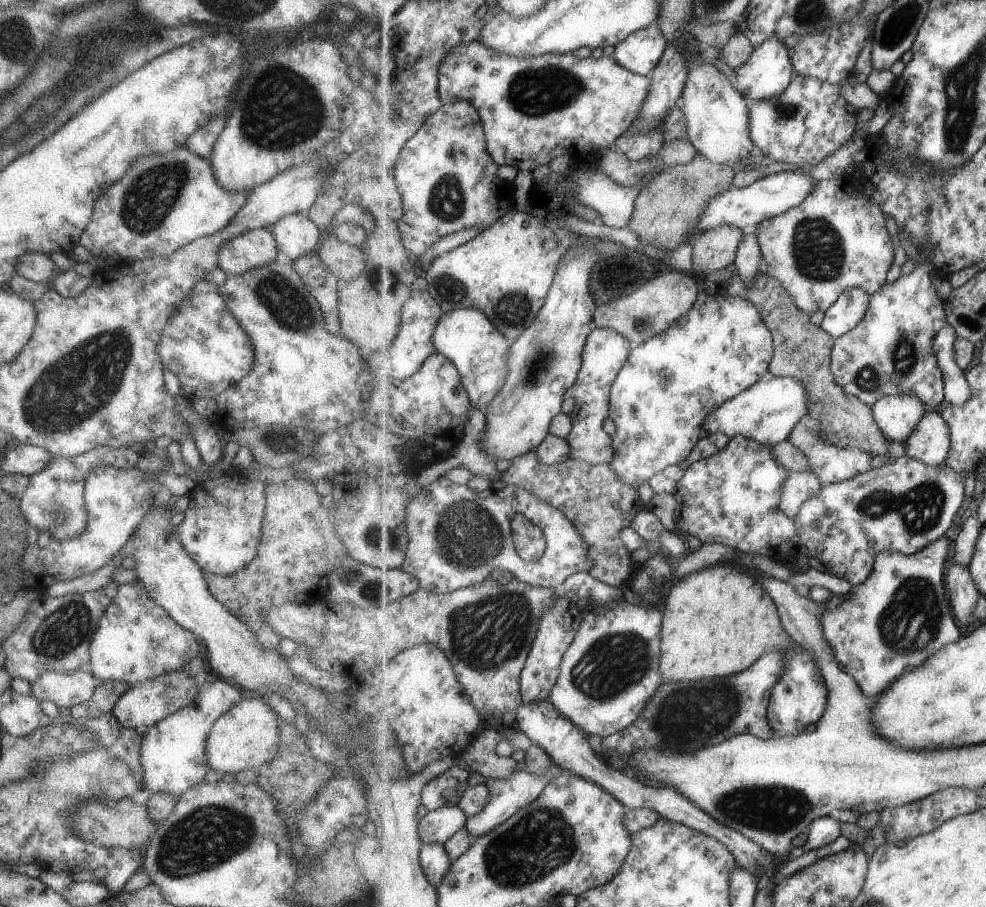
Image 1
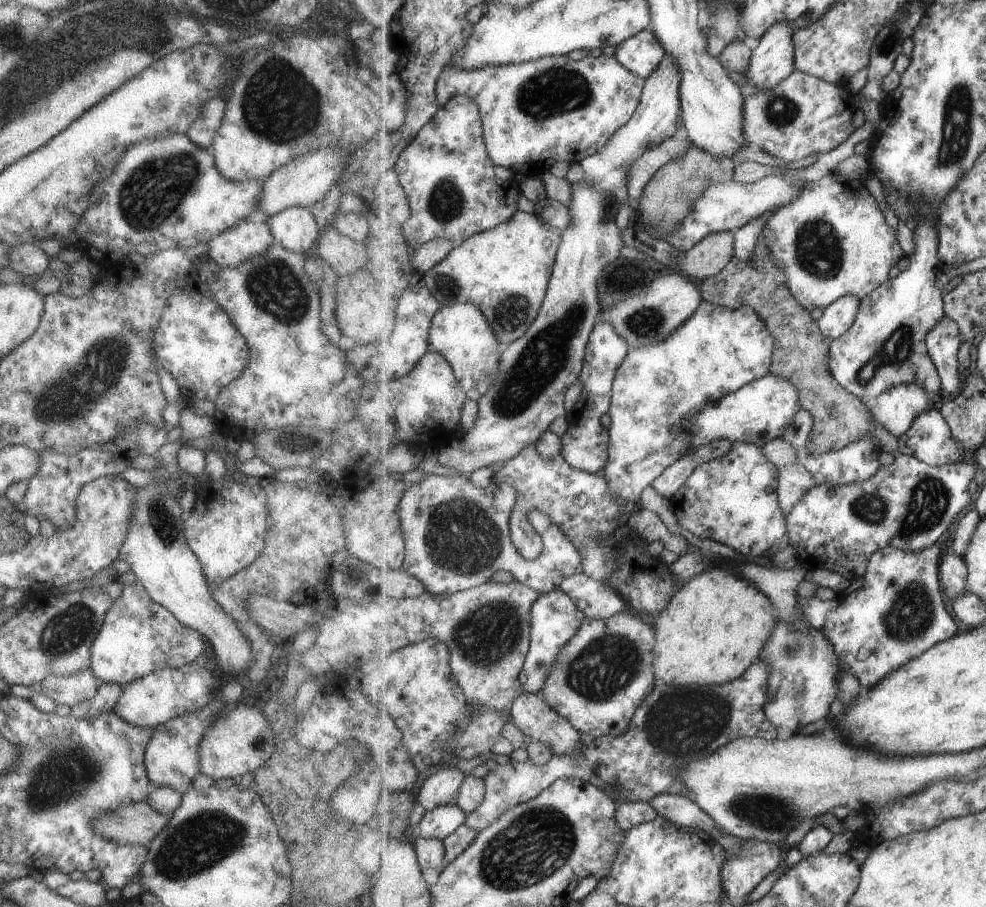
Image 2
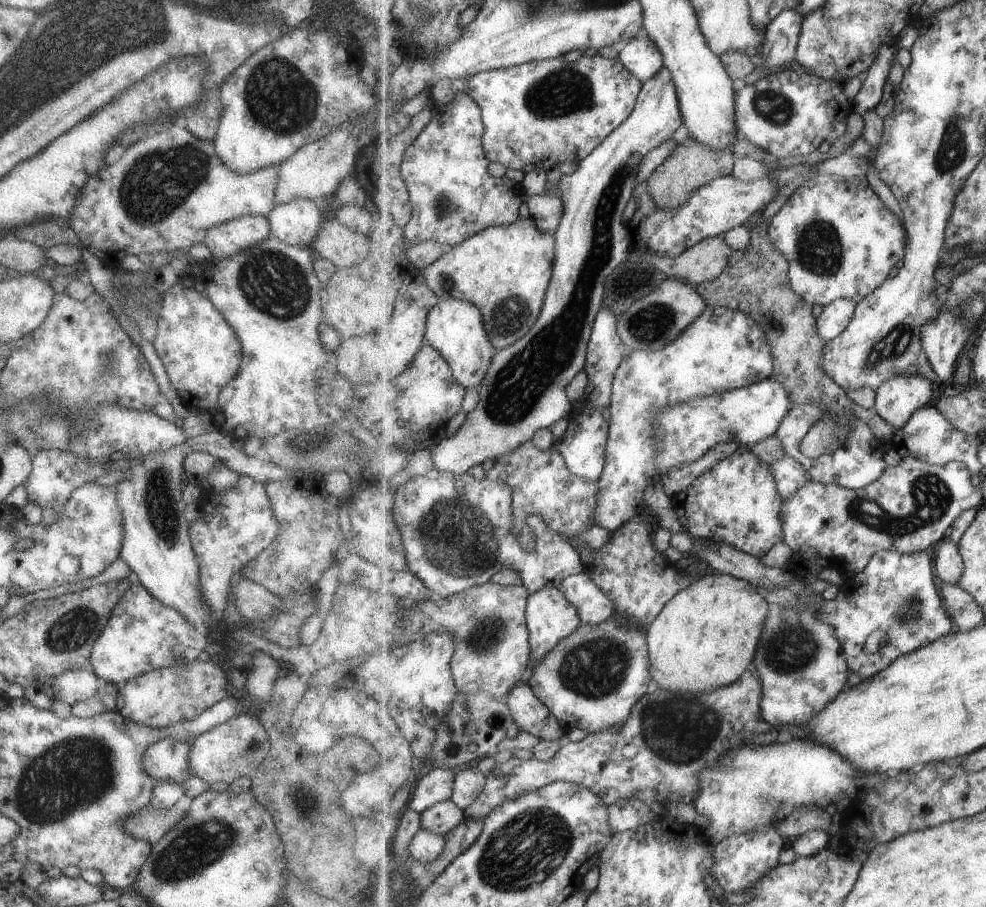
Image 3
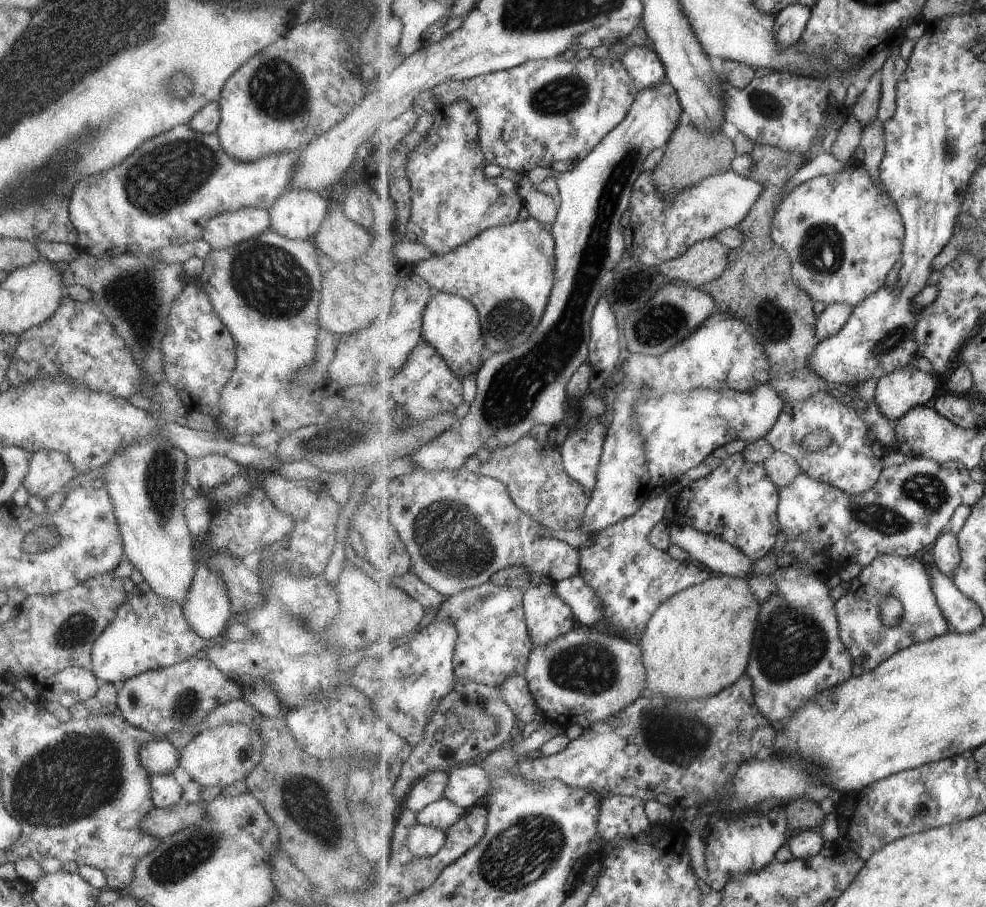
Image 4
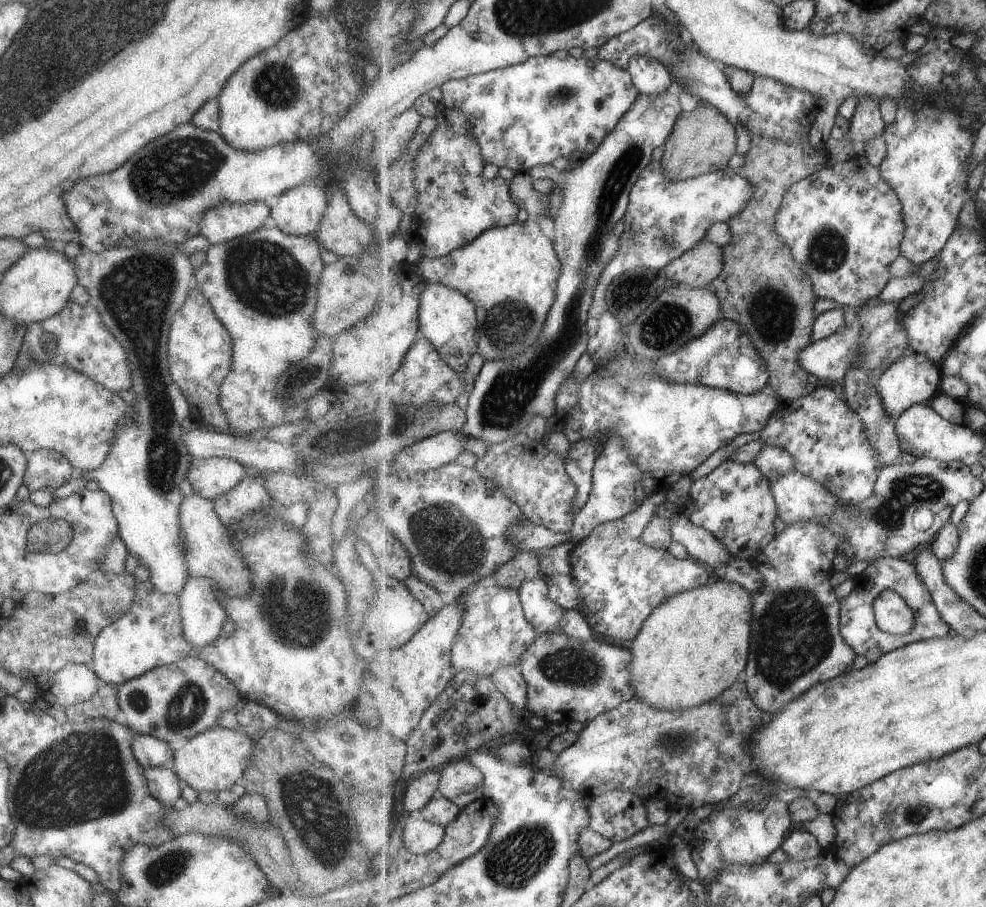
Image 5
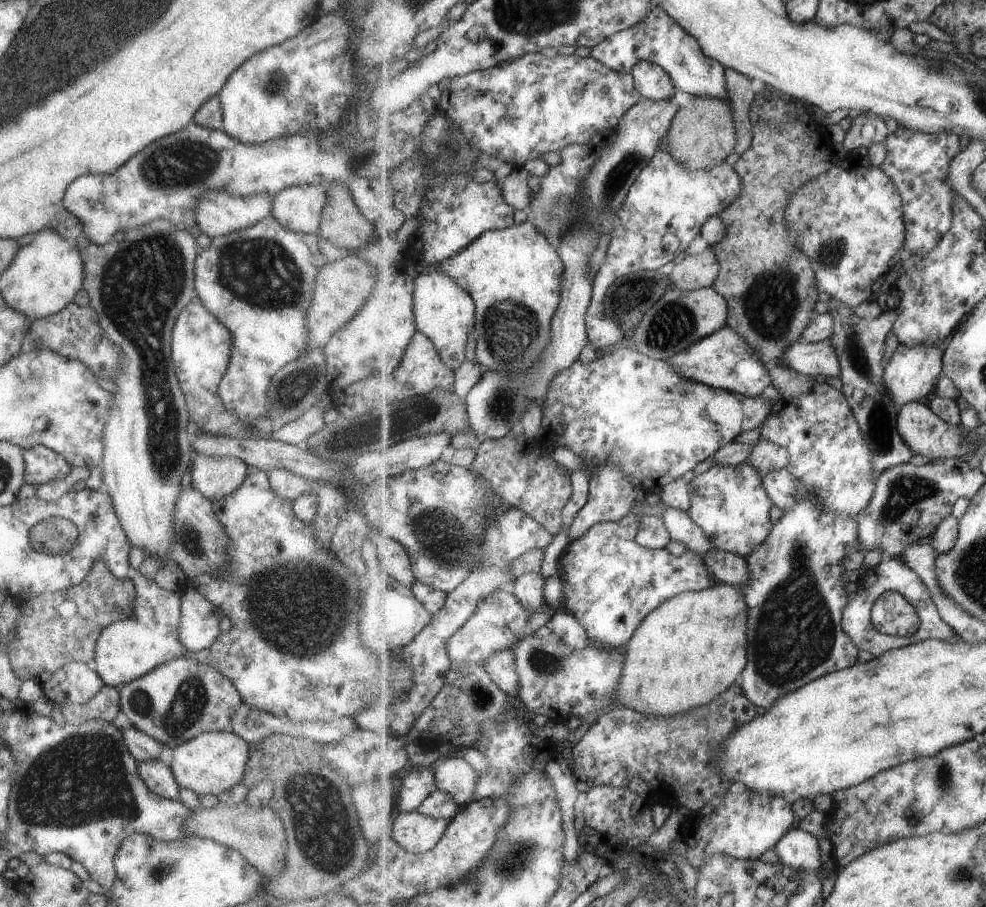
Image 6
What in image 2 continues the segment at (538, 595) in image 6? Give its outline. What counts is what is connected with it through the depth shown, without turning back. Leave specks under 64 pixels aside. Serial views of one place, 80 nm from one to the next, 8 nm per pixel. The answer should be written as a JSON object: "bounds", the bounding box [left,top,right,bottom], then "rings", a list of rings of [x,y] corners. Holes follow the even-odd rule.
{"bounds":[520,588,586,694],"rings":[[[560,588],[543,593],[532,608],[531,645],[524,670],[520,674],[522,690],[525,693],[540,694],[545,688],[549,673],[554,669],[561,649],[577,634],[585,622],[586,614],[568,594]]]}

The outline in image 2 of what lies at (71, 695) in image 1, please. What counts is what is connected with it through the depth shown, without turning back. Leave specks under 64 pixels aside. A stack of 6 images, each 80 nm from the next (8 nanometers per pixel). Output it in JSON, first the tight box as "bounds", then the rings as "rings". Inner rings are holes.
{"bounds":[33,670,102,708],"rings":[[[85,670],[66,676],[47,675],[33,688],[56,705],[65,704],[71,708],[74,704],[89,700],[102,684],[102,680]]]}

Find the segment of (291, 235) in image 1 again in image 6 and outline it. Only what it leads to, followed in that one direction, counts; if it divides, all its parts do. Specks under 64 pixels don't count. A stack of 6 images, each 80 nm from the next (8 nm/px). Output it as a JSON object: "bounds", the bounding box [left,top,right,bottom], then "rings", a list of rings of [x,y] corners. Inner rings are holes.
{"bounds":[270,183,325,234],"rings":[[[305,183],[288,186],[274,194],[270,215],[290,231],[315,234],[325,197],[322,185]]]}

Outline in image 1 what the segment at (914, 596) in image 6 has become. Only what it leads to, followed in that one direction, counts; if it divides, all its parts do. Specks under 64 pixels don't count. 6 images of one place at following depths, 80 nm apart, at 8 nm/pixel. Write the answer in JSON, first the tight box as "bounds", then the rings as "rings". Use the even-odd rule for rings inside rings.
{"bounds":[822,536,965,709],"rings":[[[942,536],[939,540],[932,542],[928,547],[925,547],[923,551],[917,552],[917,554],[907,556],[895,551],[883,551],[877,555],[876,563],[873,567],[872,575],[862,584],[853,586],[851,592],[845,595],[833,594],[831,600],[825,605],[822,604],[823,614],[822,623],[824,624],[824,633],[828,638],[829,644],[832,646],[832,651],[835,653],[837,662],[841,665],[846,673],[849,673],[857,684],[860,684],[861,690],[868,699],[868,706],[875,709],[878,705],[880,696],[884,694],[884,690],[887,690],[897,679],[900,679],[906,672],[911,672],[921,665],[925,665],[926,662],[936,652],[939,652],[943,647],[948,644],[959,642],[965,635],[965,630],[958,624],[956,617],[952,613],[951,604],[949,602],[948,594],[945,588],[947,564],[951,560],[951,545],[953,542],[949,541],[949,538]]]}

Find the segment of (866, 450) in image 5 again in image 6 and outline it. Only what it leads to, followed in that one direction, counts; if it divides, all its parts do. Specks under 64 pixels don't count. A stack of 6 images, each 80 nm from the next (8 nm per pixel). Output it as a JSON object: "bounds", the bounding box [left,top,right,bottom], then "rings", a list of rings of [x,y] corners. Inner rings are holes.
{"bounds":[738,383,881,709],"rings":[[[826,383],[813,387],[809,394],[802,394],[798,397],[781,398],[776,402],[772,414],[765,420],[763,426],[760,428],[760,433],[763,439],[769,442],[778,444],[779,446],[788,448],[790,454],[790,463],[788,469],[810,490],[810,496],[806,497],[801,503],[797,504],[792,511],[783,512],[780,521],[772,528],[769,538],[758,548],[753,551],[746,559],[751,567],[751,582],[746,587],[741,587],[745,595],[745,600],[748,601],[749,618],[748,618],[748,666],[740,674],[738,683],[744,688],[745,694],[752,700],[753,704],[759,708],[768,709],[772,707],[780,698],[787,696],[795,690],[804,687],[806,684],[828,675],[854,667],[858,663],[859,649],[852,638],[844,631],[844,610],[848,606],[851,595],[848,595],[843,588],[845,583],[841,580],[845,568],[841,567],[841,560],[847,556],[848,553],[855,550],[863,551],[860,545],[860,530],[859,530],[859,514],[869,506],[870,500],[874,497],[876,491],[876,482],[881,473],[875,469],[874,458],[869,452],[869,446],[866,444],[864,437],[864,429],[859,424],[855,416],[852,405],[849,404],[848,398],[835,390],[835,388],[828,386]]]}

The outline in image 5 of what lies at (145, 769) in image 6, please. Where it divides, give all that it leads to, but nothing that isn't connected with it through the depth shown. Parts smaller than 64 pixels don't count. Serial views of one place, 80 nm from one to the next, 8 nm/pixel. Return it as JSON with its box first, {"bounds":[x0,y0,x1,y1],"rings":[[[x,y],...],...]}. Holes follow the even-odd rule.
{"bounds":[142,767,180,807],"rings":[[[142,767],[142,773],[149,794],[162,805],[171,807],[180,796],[178,776],[164,767]]]}

